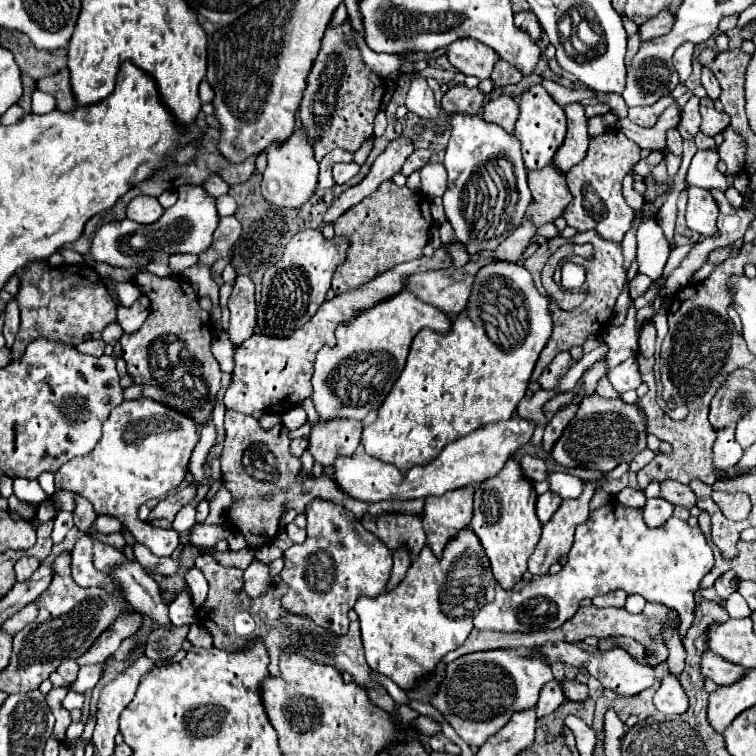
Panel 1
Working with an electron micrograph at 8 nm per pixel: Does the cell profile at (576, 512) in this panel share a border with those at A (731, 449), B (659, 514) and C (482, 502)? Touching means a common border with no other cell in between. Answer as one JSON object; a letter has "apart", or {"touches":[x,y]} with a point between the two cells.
{"A":"apart","B":"apart","C":{"touches":[534,547]}}

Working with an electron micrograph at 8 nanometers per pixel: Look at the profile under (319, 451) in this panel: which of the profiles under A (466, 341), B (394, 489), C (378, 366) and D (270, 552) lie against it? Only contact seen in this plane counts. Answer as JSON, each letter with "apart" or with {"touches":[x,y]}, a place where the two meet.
{"A":{"touches":[360,435]},"B":{"touches":[342,456]},"C":{"touches":[339,418]},"D":"apart"}

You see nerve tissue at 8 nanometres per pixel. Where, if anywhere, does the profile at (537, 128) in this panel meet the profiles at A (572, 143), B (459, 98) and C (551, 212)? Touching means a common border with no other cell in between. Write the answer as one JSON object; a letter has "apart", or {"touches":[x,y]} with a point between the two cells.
{"A":{"touches":[565,133]},"B":"apart","C":{"touches":[540,168]}}

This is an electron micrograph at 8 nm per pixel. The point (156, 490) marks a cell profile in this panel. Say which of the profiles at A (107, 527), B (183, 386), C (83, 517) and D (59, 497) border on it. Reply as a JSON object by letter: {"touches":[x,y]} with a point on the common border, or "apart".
{"A":{"touches":[114,517]},"B":{"touches":[173,408]},"C":{"touches":[88,501]},"D":{"touches":[65,489]}}

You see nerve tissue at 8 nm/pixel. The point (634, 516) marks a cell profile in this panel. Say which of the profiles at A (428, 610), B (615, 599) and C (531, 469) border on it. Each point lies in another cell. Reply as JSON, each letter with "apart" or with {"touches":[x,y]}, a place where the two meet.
{"A":{"touches":[477,613]},"B":{"touches":[610,592]},"C":"apart"}

